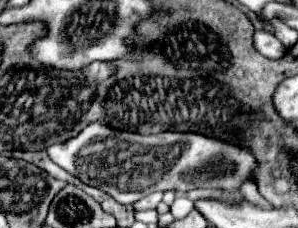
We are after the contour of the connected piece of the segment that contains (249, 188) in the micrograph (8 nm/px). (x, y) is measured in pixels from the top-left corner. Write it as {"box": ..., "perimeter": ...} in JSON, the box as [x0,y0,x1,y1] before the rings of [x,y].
{"box":[240,181,273,209],"perimeter":[[[246,181],[240,187],[240,196],[244,196],[253,204],[262,207],[263,209],[273,209],[273,206],[258,192],[256,183]]]}

